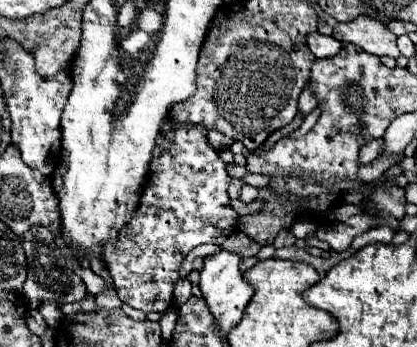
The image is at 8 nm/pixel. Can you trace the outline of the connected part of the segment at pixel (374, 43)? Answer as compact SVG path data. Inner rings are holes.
M361 16L353 22L343 22L333 28L333 38L341 42L351 42L375 56L393 56L399 58L397 36L389 28L373 18Z

